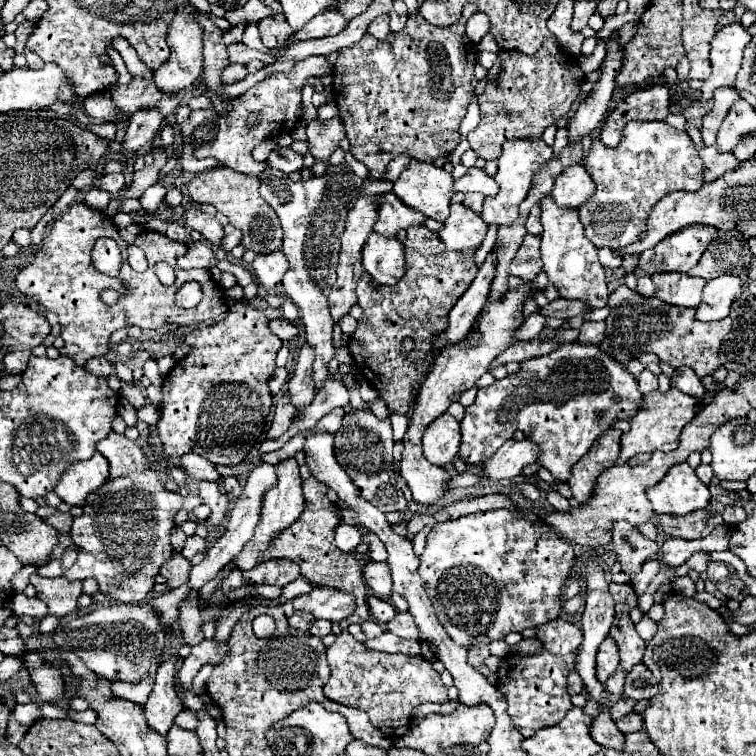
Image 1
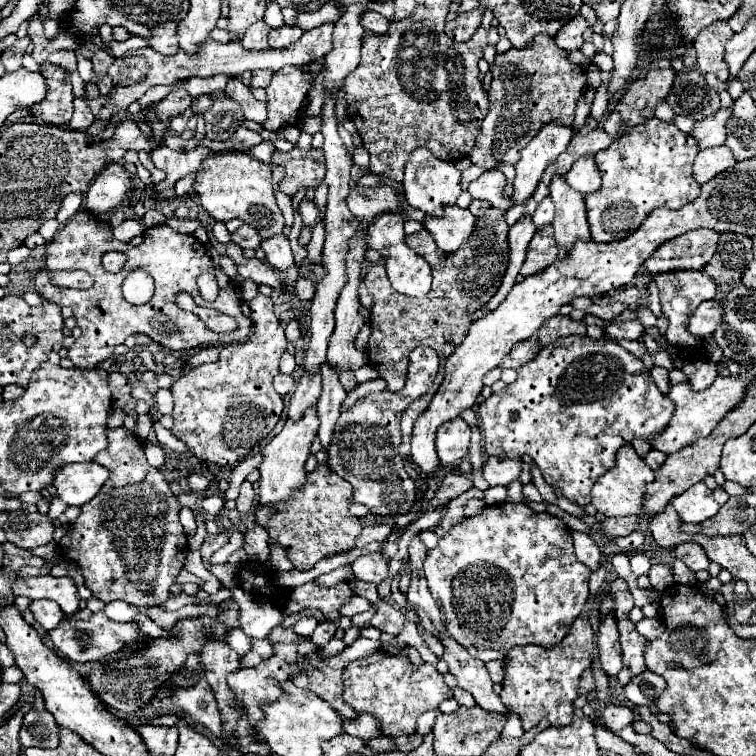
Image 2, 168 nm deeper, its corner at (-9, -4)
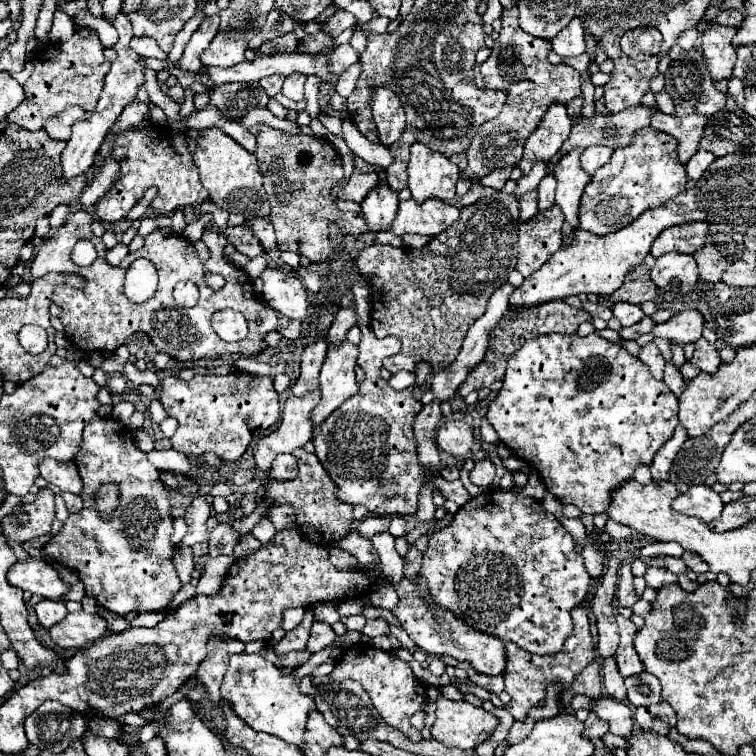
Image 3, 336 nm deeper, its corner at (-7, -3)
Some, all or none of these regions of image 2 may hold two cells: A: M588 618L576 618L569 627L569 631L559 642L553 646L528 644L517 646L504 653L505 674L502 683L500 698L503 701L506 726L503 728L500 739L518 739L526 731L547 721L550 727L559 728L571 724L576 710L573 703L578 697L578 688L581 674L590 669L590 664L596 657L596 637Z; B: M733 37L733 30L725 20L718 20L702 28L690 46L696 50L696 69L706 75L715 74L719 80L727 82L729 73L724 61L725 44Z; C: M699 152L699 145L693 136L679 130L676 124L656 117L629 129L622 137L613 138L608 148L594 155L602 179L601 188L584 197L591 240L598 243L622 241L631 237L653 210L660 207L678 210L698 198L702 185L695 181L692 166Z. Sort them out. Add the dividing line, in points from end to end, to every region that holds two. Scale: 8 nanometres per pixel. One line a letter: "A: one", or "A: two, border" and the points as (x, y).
A: two, border (505, 709), (511, 709), (520, 718), (521, 726), (525, 731)
B: one
C: one

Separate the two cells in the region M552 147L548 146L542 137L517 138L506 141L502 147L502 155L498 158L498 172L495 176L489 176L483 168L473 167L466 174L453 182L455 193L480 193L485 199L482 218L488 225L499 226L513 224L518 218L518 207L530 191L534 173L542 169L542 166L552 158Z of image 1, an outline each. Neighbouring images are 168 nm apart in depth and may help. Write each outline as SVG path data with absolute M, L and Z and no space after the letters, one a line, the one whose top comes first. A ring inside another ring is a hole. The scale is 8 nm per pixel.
M542 137L539 138L517 138L506 141L502 147L502 155L498 158L498 172L495 176L499 186L498 195L485 197L482 218L488 225L499 226L513 224L518 218L518 207L530 191L534 173L542 169L542 166L552 158L552 147L548 146Z
M473 167L468 169L466 174L453 182L455 193L480 193L484 197L498 195L499 186L496 179L484 172L483 168Z

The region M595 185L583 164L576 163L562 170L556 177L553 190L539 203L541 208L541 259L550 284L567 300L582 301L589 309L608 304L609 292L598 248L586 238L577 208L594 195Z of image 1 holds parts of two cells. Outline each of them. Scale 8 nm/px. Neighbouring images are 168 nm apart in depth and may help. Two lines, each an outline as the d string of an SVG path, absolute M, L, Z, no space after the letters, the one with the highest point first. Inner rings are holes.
M576 163L556 177L551 198L564 208L577 209L594 195L595 185L583 164Z
M550 194L542 198L541 208L541 259L550 284L567 300L582 301L589 309L600 309L608 304L609 292L598 248L586 238L577 209L556 204Z

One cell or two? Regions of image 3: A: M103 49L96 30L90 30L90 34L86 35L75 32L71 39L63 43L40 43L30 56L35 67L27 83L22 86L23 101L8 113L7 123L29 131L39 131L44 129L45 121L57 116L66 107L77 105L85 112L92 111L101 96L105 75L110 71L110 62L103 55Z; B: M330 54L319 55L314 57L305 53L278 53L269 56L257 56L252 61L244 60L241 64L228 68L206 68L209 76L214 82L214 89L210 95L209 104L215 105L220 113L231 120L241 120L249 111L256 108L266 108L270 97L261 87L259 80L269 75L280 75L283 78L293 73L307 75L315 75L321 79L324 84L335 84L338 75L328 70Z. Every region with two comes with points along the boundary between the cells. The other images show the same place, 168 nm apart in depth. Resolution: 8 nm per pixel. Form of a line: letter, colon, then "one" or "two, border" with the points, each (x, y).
A: one
B: two, border (257, 82), (231, 81), (214, 86)

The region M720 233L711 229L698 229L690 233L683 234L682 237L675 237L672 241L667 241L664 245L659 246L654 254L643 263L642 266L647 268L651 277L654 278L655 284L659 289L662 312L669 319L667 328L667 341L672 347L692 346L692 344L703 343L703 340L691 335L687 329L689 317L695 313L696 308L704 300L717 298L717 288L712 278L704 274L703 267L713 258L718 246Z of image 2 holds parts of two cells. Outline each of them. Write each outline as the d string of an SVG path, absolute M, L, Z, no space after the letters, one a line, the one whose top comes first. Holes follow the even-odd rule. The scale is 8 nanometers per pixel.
M693 230L659 246L642 266L651 272L653 278L667 271L703 271L716 252L719 238L720 233L716 230Z
M675 270L667 271L664 274L654 276L655 284L659 289L662 312L669 319L669 327L667 328L667 341L672 347L692 346L692 344L703 343L703 340L691 335L687 329L689 317L695 313L696 308L704 300L712 300L717 298L717 288L712 278L698 270Z

